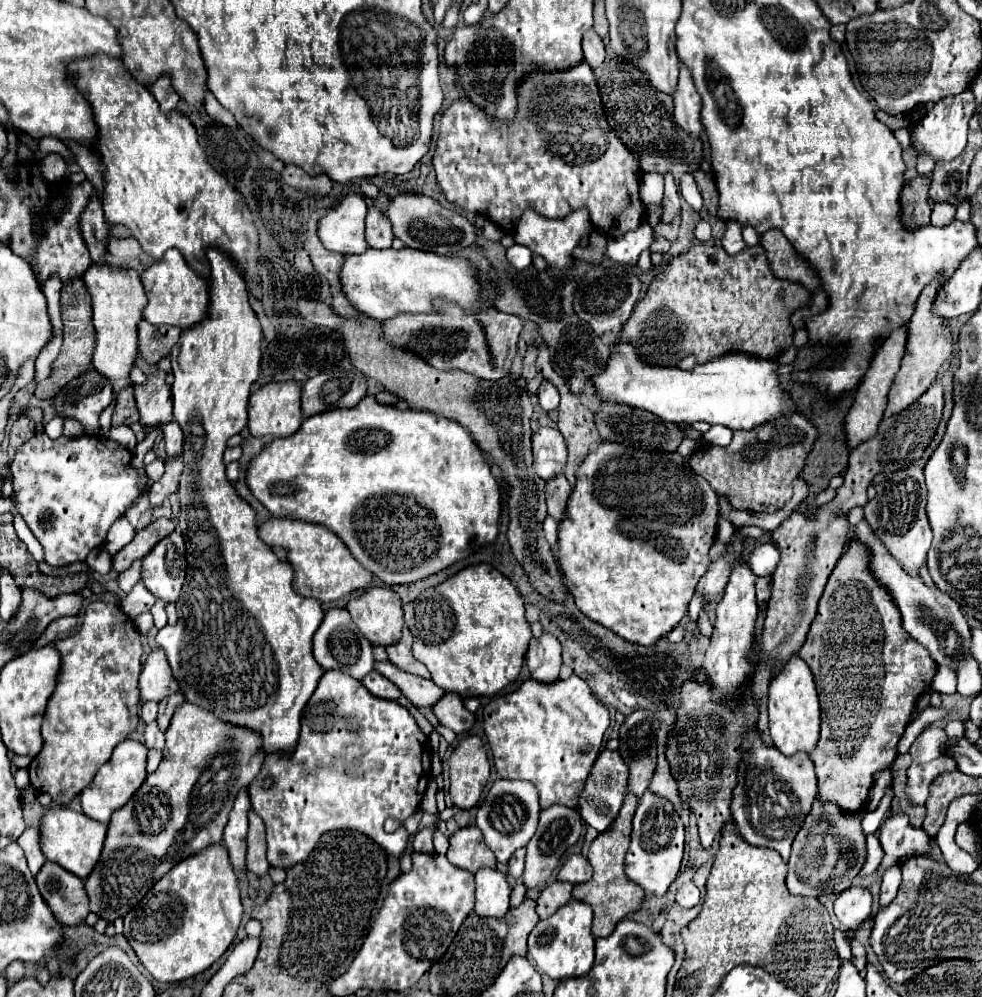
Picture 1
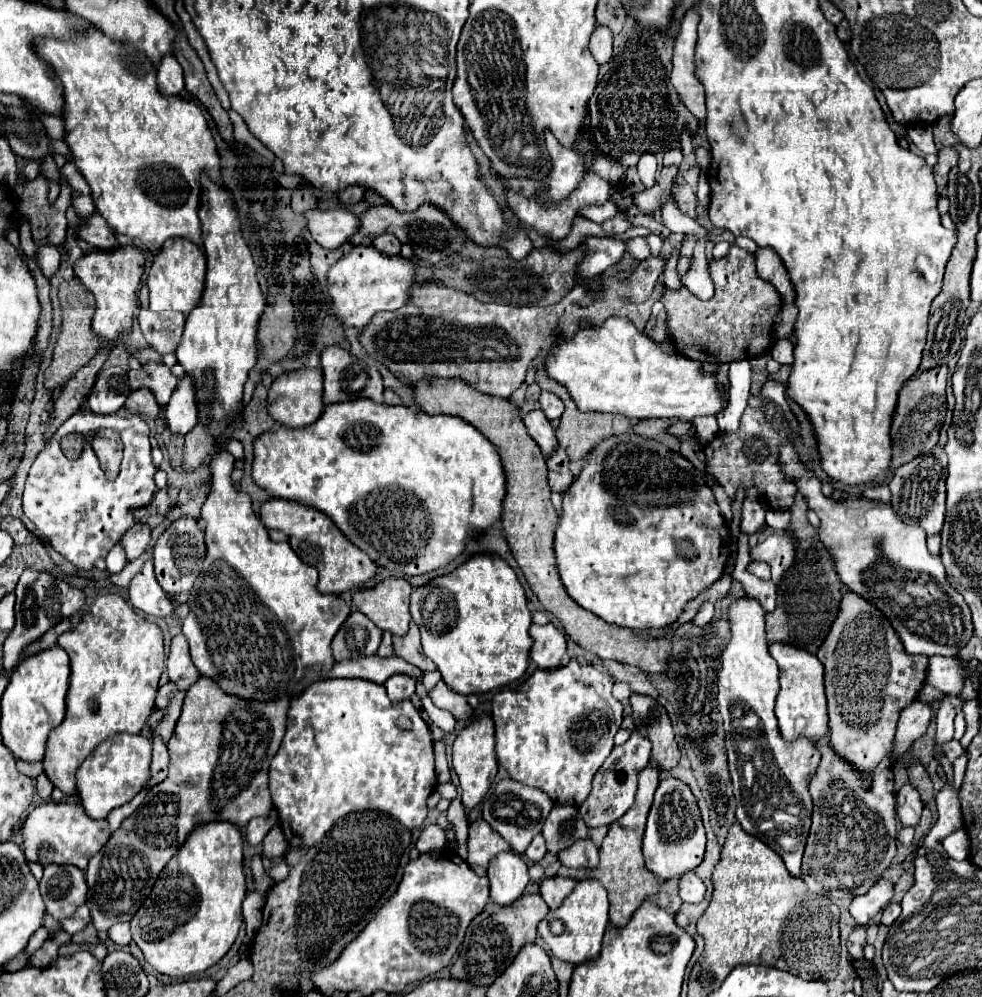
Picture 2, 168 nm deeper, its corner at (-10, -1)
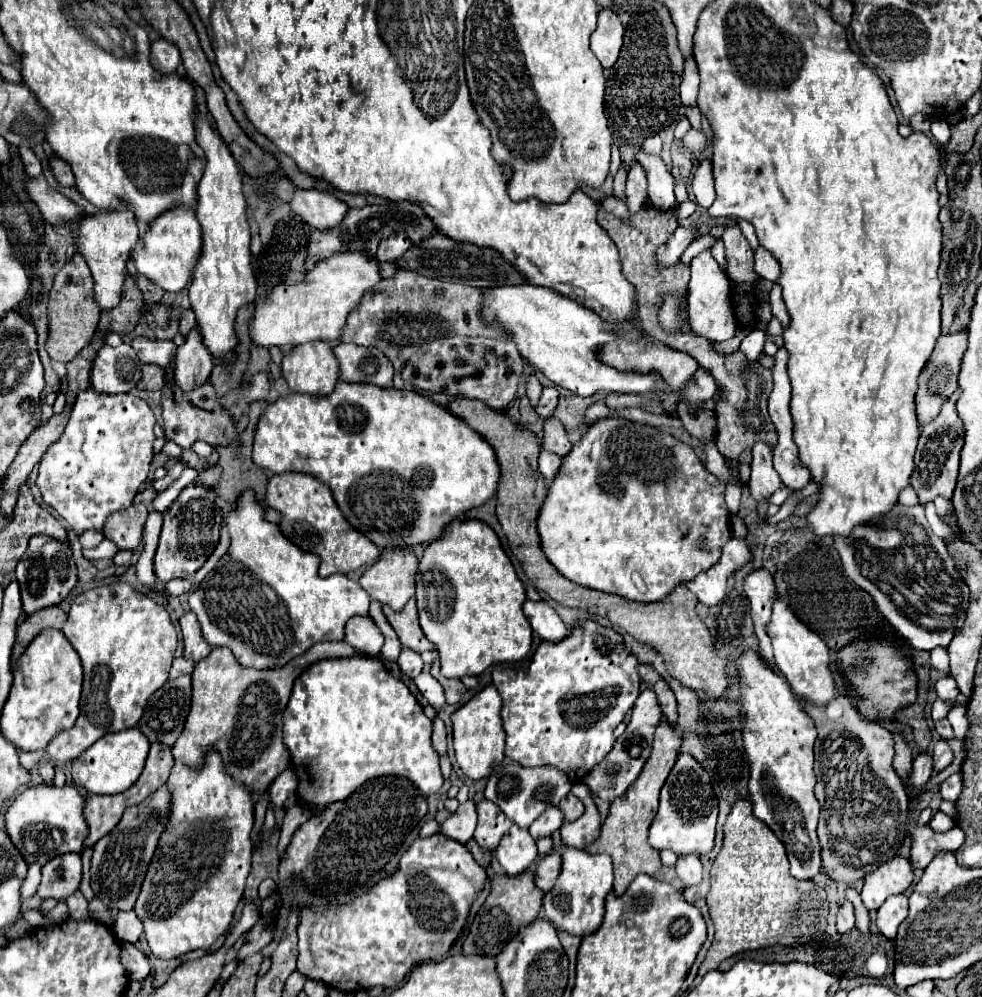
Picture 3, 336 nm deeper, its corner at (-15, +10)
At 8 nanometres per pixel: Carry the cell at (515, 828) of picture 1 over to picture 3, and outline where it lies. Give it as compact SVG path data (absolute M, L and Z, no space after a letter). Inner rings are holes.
M518 763L512 765L500 765L492 771L488 777L484 795L488 801L496 803L500 811L514 821L518 827L530 827L534 819L538 819L548 807L556 807L562 797L568 795L572 783L568 783L568 777L562 771L556 771L554 767L522 767Z

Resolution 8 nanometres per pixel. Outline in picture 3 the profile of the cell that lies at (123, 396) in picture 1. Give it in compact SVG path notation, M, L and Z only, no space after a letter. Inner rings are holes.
M144 365L138 387L144 391L162 391L164 389L164 371L156 365Z

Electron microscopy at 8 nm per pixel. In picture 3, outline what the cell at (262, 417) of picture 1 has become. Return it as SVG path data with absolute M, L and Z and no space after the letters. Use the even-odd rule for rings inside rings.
M326 341L296 345L282 359L282 377L292 393L330 395L338 381L338 363Z

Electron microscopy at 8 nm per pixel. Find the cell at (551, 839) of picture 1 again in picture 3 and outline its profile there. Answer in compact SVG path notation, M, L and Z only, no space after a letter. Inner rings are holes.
M566 795L562 801L560 801L560 811L564 815L564 821L572 823L576 821L582 813L584 813L584 805L574 797L574 795Z

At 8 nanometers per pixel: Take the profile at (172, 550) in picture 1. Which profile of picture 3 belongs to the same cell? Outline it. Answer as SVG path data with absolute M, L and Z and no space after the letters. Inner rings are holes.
M190 483L188 487L184 487L180 497L170 505L170 509L164 511L160 545L154 557L154 571L162 583L176 577L188 579L212 555L220 539L220 527L222 527L222 511L216 507L214 497L216 497L214 491L198 483Z

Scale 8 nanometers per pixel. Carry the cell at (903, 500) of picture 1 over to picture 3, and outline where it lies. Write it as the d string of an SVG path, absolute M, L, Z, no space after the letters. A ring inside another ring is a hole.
M958 391L944 401L940 415L932 423L928 423L920 433L916 455L914 455L916 467L910 477L910 487L918 493L920 505L926 505L934 501L936 497L952 499L952 491L954 491L956 475L958 475L958 463L960 463L960 449L964 445L964 431L954 409L956 399L958 399Z

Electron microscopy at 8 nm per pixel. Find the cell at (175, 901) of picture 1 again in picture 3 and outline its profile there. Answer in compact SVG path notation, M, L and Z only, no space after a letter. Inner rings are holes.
M208 753L204 767L198 771L182 767L182 763L174 763L168 785L172 789L172 819L160 837L134 911L144 923L144 937L150 951L158 959L176 961L188 951L208 951L218 937L228 933L250 873L250 831L254 825L254 807L250 791L244 785L234 783L234 779L224 771L220 757L214 753Z

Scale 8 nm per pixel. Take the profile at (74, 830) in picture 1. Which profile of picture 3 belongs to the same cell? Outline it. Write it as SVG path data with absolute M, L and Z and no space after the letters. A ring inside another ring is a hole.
M38 785L30 787L16 797L6 811L6 825L12 843L24 855L26 863L46 865L50 859L62 853L80 853L88 837L88 823L84 819L86 797L78 793L74 785L54 787Z

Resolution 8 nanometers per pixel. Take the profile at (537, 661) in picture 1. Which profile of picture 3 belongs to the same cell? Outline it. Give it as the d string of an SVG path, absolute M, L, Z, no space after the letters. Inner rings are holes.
M526 601L524 603L524 615L532 625L532 631L540 635L542 641L548 643L560 643L566 635L568 629L558 617L558 613L546 603L546 601Z

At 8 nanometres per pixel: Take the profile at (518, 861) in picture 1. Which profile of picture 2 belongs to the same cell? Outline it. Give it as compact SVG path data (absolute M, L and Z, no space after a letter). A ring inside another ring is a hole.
M537 834L537 838L525 850L525 858L529 858L529 862L539 862L545 856L545 852L547 852L547 846L543 842L543 836Z

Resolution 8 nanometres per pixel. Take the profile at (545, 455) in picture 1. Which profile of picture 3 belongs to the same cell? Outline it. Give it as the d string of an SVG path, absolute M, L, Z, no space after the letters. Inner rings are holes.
M532 375L532 377L528 379L528 383L526 383L526 395L528 395L532 407L538 405L538 401L540 401L540 393L542 393L542 385L540 385L538 379Z

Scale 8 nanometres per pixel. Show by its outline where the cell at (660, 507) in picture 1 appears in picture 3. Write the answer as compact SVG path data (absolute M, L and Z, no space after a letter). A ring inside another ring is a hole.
M622 417L598 419L586 431L586 435L580 439L580 443L568 453L568 457L564 457L556 479L548 487L548 497L542 503L540 517L538 517L540 543L542 543L542 549L544 549L546 557L550 559L550 563L572 583L594 589L594 591L618 595L626 601L656 603L656 601L666 599L678 585L692 581L698 573L708 571L712 565L716 565L720 561L720 551L722 551L724 543L728 539L732 539L732 531L730 531L730 523L728 523L728 509L726 509L726 503L724 503L724 489L726 489L726 485L718 477L714 477L712 473L706 471L702 461L696 457L694 449L690 445L678 441L670 433L664 433L656 427L640 425L636 421L622 419Z

